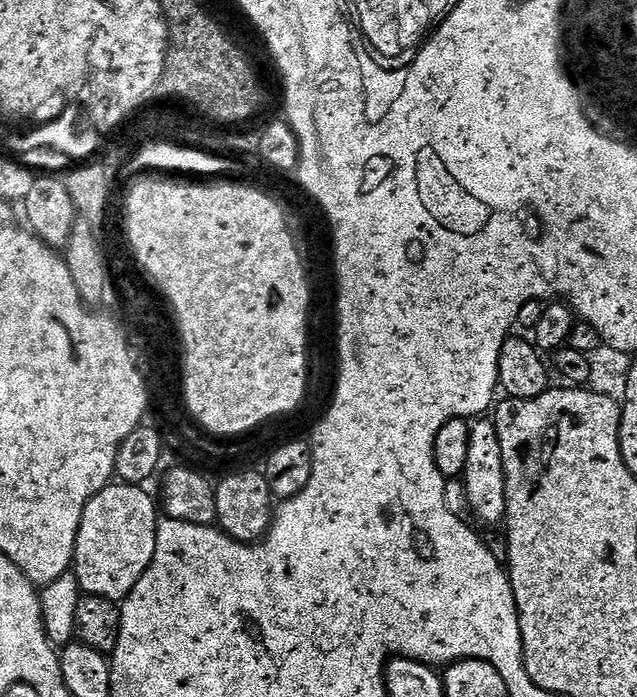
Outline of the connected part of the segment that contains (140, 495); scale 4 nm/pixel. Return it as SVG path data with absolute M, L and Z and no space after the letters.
M112 482L102 491L95 492L85 504L78 528L77 538L82 540L75 542L75 548L84 550L86 534L92 534L92 538L88 538L90 542L94 542L96 534L100 536L104 548L110 548L110 552L114 554L114 588L122 588L125 597L131 595L129 571L137 565L137 568L147 567L152 561L156 548L158 517L156 517L154 500L145 490L145 487L137 484Z

